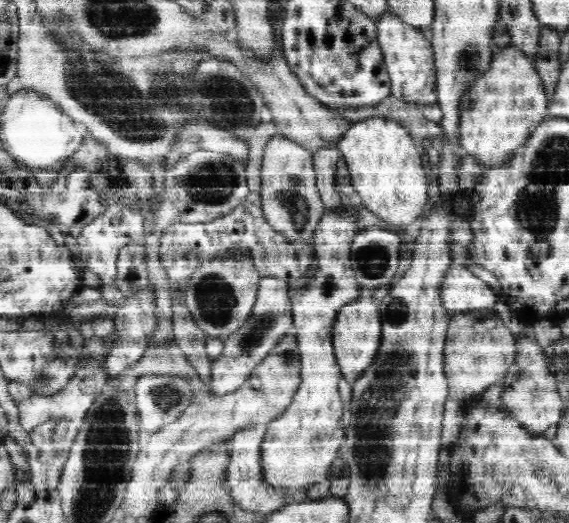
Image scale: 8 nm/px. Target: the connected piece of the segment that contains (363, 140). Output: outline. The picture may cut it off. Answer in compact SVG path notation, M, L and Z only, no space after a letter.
M371 117L353 122L342 139L339 149L343 153L351 183L361 196L362 206L369 208L387 225L409 225L429 203L427 175L417 151L418 141L398 121Z

